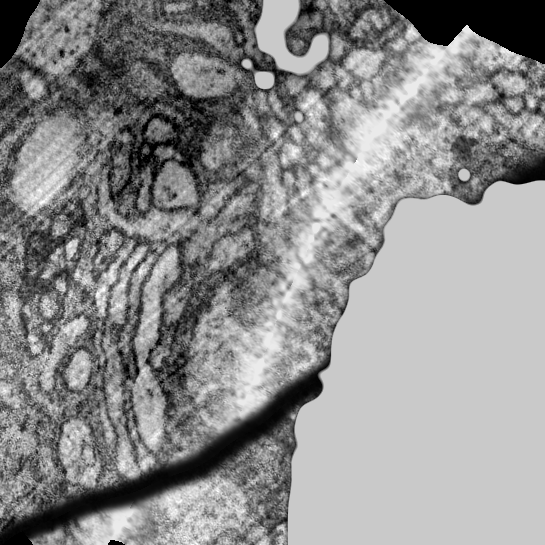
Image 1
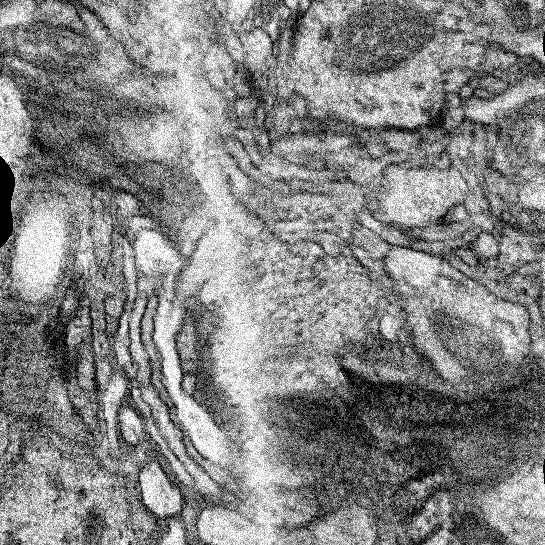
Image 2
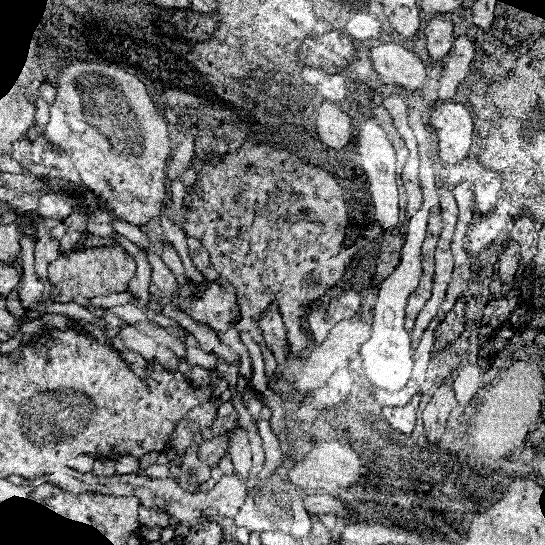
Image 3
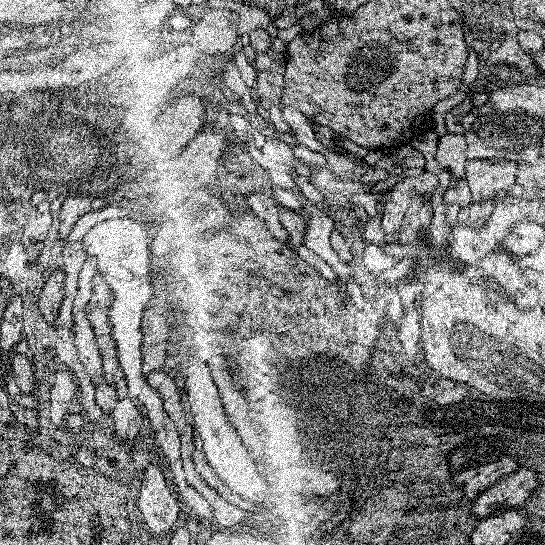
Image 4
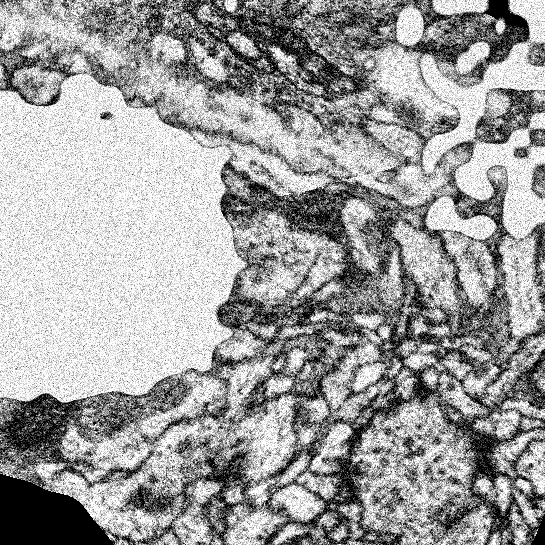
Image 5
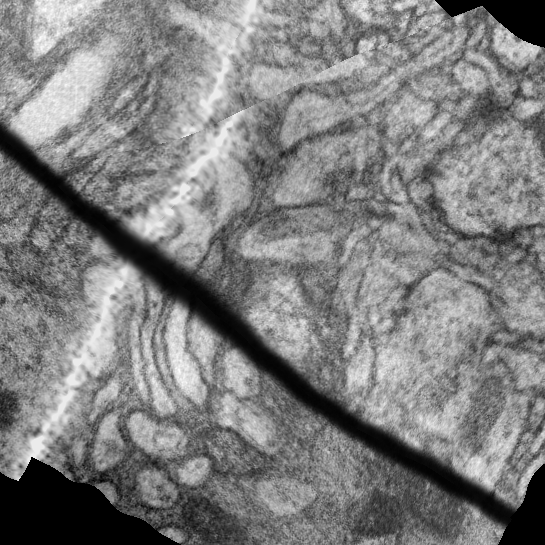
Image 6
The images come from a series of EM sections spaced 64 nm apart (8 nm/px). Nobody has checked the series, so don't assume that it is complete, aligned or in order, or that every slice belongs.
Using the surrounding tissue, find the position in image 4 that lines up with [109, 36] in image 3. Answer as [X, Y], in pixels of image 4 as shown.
[530, 421]

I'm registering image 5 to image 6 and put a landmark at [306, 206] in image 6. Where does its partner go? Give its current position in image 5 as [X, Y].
[402, 275]

